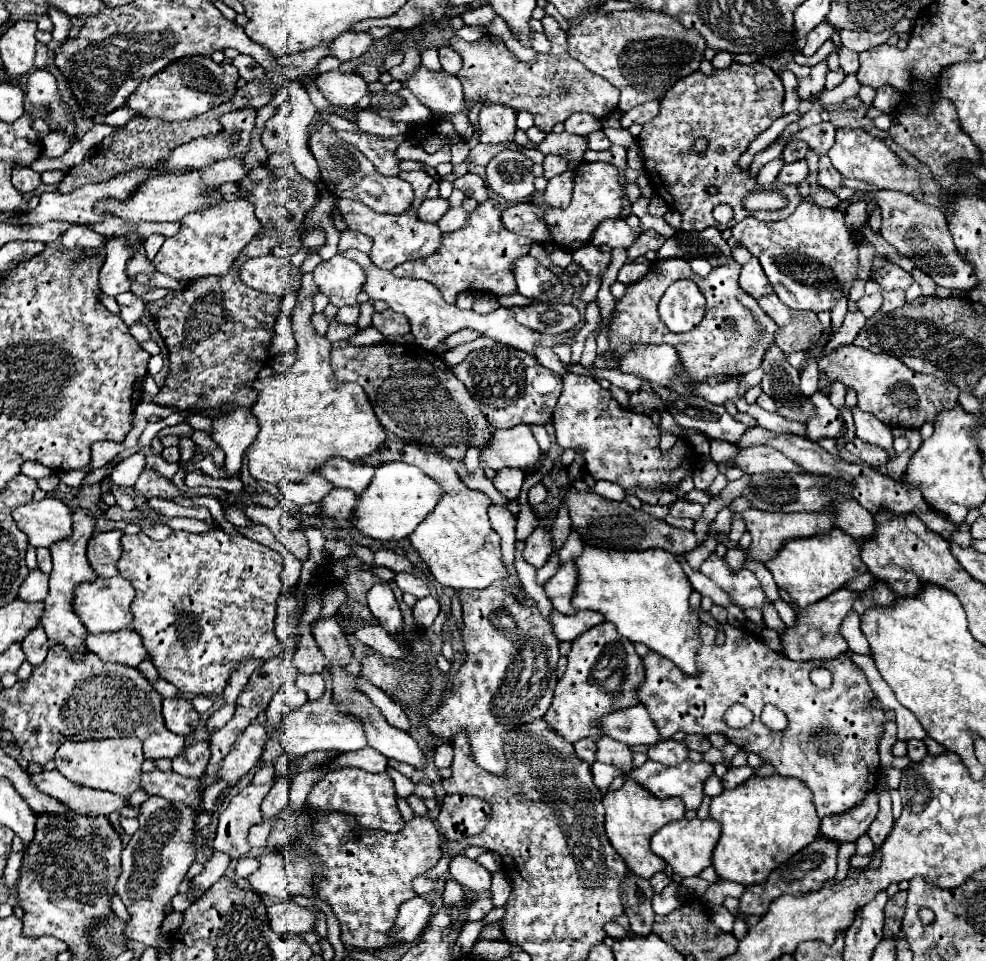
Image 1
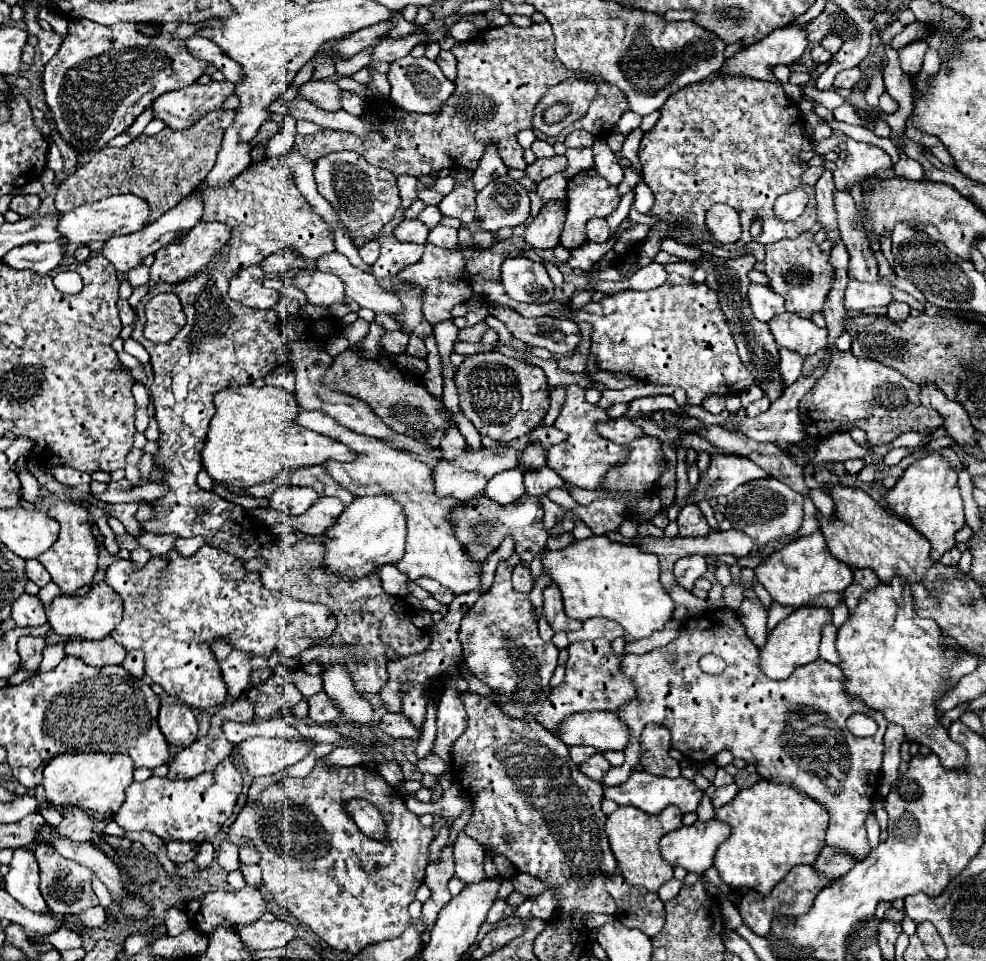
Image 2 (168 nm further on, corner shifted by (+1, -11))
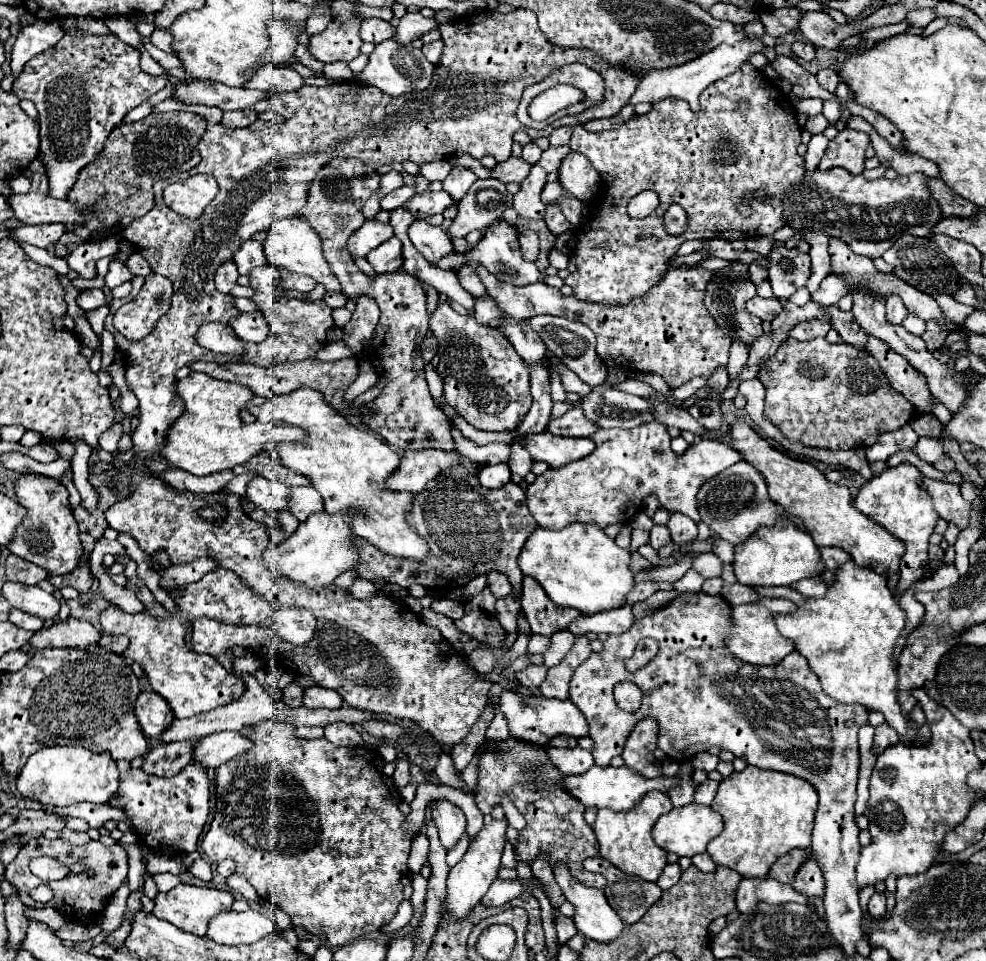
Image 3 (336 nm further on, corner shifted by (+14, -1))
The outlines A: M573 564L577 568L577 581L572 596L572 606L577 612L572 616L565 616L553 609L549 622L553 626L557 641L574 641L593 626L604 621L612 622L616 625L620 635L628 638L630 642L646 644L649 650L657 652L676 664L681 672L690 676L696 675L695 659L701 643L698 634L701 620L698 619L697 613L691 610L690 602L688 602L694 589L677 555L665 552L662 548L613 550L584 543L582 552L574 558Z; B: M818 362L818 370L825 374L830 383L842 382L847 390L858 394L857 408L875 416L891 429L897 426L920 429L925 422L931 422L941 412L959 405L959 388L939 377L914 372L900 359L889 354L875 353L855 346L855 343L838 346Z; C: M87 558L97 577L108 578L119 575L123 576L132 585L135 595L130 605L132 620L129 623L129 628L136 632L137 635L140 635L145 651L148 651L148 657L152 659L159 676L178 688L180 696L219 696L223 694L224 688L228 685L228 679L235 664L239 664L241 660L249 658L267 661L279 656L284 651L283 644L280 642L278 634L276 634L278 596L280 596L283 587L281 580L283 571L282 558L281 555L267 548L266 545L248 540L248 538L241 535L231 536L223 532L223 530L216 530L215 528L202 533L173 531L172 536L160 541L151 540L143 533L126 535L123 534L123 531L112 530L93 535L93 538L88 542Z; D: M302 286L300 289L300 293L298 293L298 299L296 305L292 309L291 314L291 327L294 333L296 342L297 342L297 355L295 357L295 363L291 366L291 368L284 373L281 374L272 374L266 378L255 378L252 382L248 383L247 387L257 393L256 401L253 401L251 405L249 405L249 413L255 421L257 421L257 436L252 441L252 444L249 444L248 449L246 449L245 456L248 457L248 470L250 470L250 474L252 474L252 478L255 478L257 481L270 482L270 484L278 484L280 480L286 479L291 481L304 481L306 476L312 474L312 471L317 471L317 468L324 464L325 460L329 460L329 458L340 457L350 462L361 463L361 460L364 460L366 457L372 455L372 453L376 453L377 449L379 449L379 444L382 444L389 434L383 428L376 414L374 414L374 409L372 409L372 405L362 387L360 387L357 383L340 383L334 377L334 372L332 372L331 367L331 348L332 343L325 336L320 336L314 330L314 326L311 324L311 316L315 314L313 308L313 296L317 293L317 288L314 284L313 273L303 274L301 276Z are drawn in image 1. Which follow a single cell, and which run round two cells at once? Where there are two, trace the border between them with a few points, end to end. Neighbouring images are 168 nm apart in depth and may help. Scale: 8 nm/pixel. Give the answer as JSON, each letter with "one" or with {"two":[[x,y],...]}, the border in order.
{"A":{"two":[[577,611],[579,609],[599,611],[605,620]]},"B":"one","C":{"two":[[123,534],[119,538],[120,555],[116,565],[118,574]]},"D":"one"}

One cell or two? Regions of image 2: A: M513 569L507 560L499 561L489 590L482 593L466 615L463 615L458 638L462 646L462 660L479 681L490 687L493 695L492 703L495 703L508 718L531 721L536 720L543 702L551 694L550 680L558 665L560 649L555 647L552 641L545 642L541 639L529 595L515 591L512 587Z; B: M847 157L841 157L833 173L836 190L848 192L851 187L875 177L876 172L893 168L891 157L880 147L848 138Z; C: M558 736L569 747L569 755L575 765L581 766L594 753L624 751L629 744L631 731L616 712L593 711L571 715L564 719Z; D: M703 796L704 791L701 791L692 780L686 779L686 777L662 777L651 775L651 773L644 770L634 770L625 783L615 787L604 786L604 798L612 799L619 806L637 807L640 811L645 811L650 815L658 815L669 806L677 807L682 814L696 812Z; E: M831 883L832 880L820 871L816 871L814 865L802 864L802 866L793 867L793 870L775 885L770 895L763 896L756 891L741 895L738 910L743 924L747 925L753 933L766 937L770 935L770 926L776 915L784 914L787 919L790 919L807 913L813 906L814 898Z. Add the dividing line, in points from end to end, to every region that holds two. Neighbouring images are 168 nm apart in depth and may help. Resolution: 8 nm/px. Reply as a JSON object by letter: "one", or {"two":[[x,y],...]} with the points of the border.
{"A":"one","B":"one","C":{"two":[[569,747],[572,745],[590,745],[598,751]]},"D":"one","E":"one"}

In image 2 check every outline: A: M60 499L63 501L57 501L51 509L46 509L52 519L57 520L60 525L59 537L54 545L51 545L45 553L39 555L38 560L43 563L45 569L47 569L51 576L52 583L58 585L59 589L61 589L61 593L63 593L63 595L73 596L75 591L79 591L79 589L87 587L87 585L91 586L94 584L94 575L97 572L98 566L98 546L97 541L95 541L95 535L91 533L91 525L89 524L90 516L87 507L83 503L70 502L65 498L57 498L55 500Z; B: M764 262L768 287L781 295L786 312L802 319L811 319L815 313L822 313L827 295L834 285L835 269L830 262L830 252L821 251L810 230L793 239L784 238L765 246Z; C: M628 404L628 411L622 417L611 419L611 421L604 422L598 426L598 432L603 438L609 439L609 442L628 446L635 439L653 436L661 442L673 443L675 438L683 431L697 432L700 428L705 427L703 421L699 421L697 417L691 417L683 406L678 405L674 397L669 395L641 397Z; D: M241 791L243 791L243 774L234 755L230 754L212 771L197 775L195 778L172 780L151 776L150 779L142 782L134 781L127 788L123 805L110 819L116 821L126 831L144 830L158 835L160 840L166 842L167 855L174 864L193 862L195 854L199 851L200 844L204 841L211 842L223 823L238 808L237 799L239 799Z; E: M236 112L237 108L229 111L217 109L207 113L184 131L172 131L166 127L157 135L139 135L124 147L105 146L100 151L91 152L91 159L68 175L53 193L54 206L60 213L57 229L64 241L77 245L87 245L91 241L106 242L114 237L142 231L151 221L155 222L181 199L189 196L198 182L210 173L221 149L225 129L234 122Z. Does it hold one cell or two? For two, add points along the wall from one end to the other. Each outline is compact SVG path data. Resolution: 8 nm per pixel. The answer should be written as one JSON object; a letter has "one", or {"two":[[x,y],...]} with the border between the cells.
{"A":"one","B":"one","C":{"two":[[624,415],[629,417],[646,435]]},"D":{"two":[[166,842],[170,839],[177,839],[180,841],[196,841],[199,844]]},"E":{"two":[[60,214],[84,202],[130,192],[142,196],[148,202],[151,220]]}}

